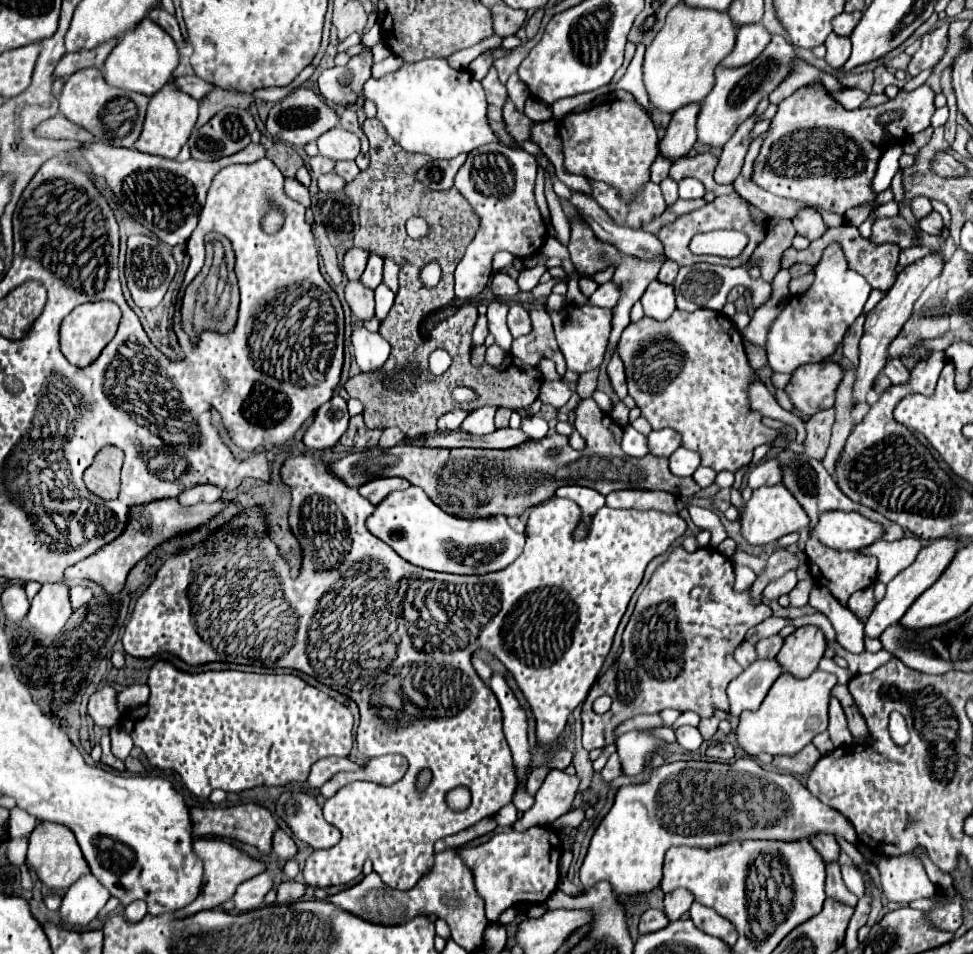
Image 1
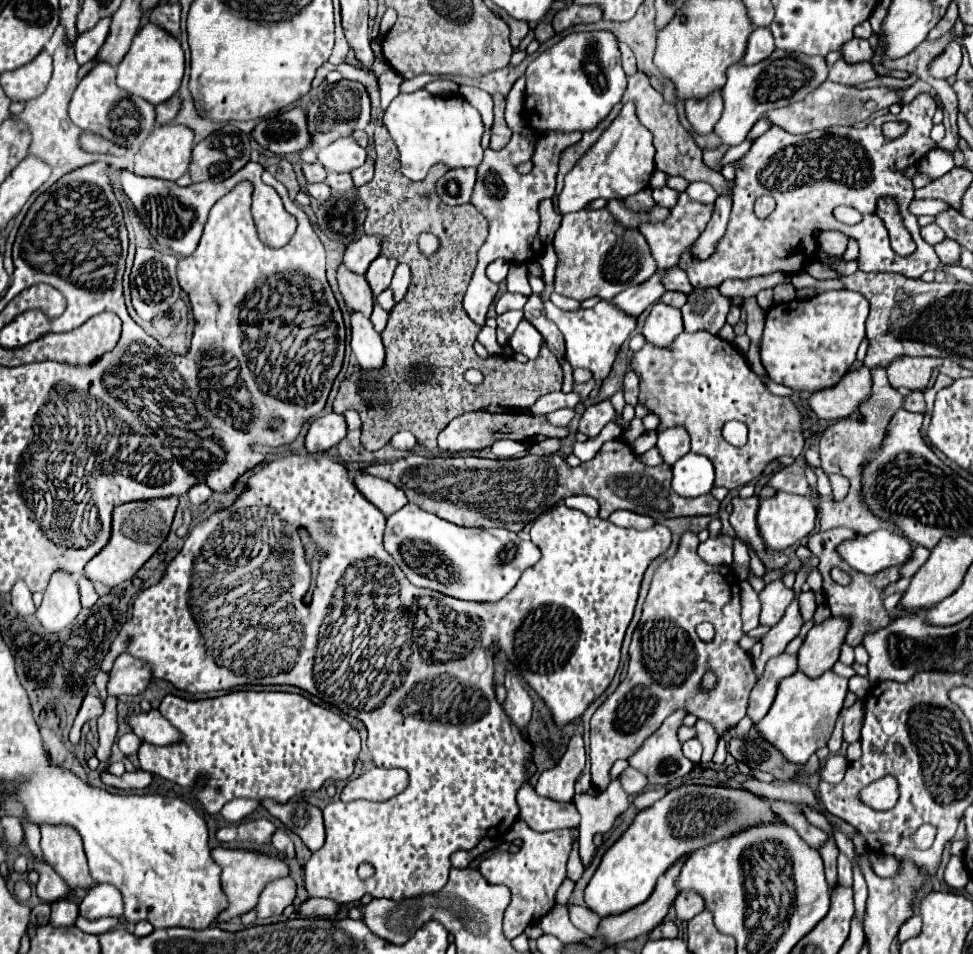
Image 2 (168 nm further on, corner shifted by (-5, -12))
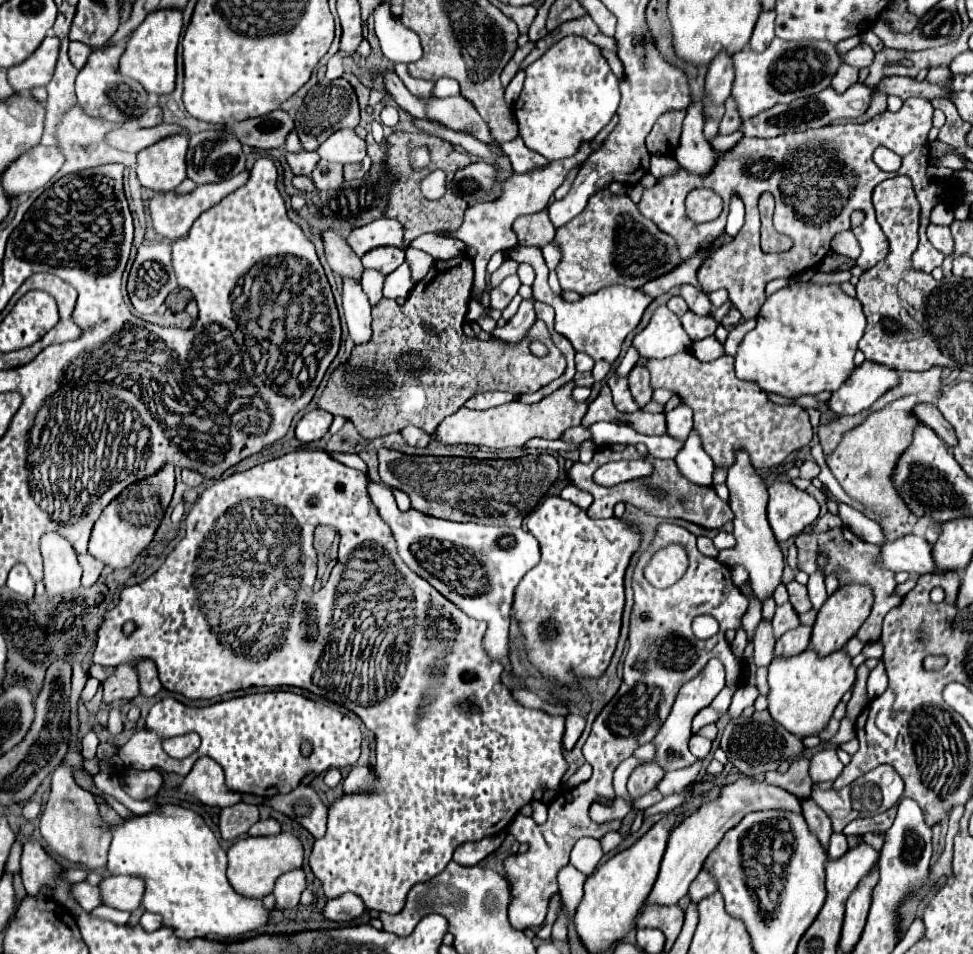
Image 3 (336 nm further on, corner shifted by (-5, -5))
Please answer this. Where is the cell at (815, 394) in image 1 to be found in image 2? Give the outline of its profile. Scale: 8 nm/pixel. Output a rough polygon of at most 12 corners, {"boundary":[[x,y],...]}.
{"boundary":[[869,368],[847,372],[809,396],[821,420],[851,416],[869,396]]}

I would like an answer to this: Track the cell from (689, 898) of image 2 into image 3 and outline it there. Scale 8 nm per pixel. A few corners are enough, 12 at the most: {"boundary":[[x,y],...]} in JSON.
{"boundary":[[701,869],[689,887],[689,899],[701,901],[717,891],[715,877]]}

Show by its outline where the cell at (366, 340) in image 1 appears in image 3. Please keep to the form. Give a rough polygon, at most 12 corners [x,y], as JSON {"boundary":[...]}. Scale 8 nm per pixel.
{"boundary":[[343,277],[343,311],[355,343],[371,337],[371,305],[357,279]]}

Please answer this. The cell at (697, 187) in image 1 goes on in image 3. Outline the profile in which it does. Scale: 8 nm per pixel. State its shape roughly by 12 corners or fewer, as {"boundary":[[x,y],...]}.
{"boundary":[[703,101],[687,107],[673,153],[691,173],[707,173],[719,157],[703,137]]}

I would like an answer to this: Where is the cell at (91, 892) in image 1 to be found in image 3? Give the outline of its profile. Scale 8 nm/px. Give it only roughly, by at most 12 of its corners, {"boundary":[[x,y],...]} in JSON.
{"boundary":[[105,877],[99,887],[105,905],[133,911],[141,905],[141,877]]}

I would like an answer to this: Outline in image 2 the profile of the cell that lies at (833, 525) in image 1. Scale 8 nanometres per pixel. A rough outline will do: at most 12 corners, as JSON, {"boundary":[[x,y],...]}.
{"boundary":[[881,528],[843,540],[837,554],[851,568],[875,574],[903,564],[911,546]]}

